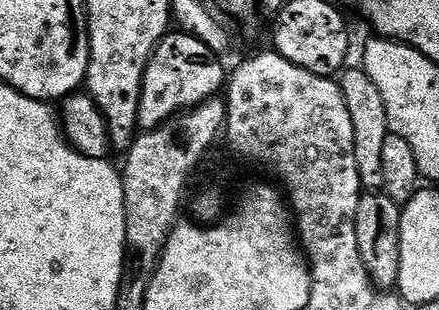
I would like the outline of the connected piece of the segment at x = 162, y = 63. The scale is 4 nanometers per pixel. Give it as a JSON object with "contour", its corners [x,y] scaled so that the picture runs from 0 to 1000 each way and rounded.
{"contour":[[[412,100],[380,106],[351,155],[346,190],[328,229],[314,361],[317,419],[364,410],[390,377],[499,310],[517,271],[519,223],[497,197],[503,197],[499,174],[485,171],[456,126]]]}

